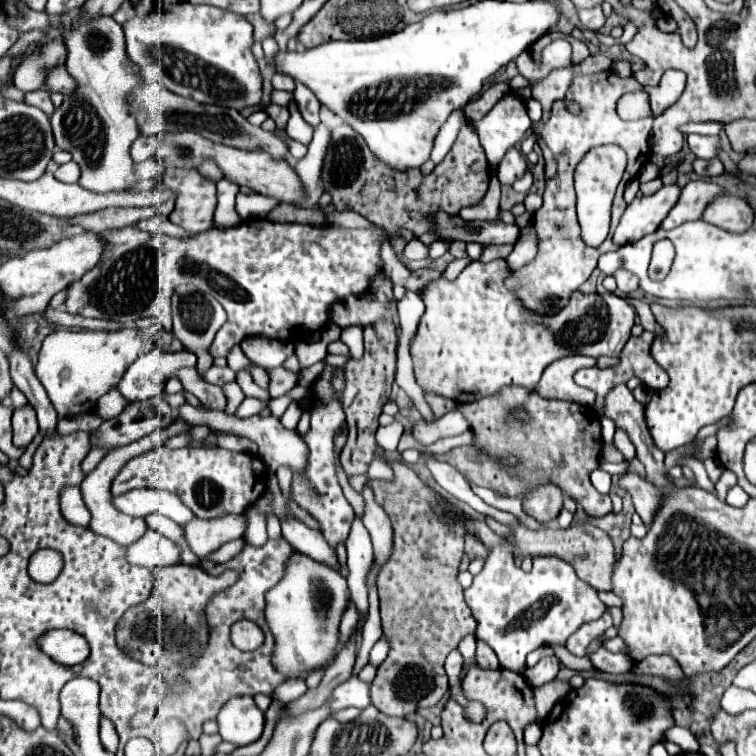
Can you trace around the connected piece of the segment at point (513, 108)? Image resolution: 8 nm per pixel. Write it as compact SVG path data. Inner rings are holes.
M514 93L504 95L494 109L480 121L472 123L478 131L480 145L486 151L490 173L500 163L510 147L516 147L530 129L526 101Z

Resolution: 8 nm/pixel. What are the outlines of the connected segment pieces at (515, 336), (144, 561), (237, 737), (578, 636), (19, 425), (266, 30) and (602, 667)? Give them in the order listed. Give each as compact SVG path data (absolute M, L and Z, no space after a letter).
M496 259L492 263L498 269L474 261L464 267L464 271L458 275L456 281L438 277L436 281L430 281L422 289L426 311L410 343L410 355L414 361L416 381L424 389L424 393L444 395L448 399L465 403L484 396L496 395L502 387L510 385L534 389L536 383L540 381L542 371L560 357L576 353L588 357L600 357L600 355L618 357L620 349L626 345L630 337L630 329L636 317L634 309L622 297L614 293L586 295L574 291L572 299L568 301L568 307L560 309L556 315L532 315L532 311L520 307L520 299L516 299L514 291L508 291L504 283L508 277L512 277L512 271L508 269L506 261Z
M148 529L142 539L138 539L134 545L126 549L126 555L130 563L154 569L154 567L168 567L180 563L182 551L174 541L168 541L158 531Z
M244 695L230 699L218 713L222 739L236 745L248 745L260 739L264 721L264 713L256 707L254 699Z
M606 611L600 619L590 621L590 623L584 623L584 625L568 639L568 643L566 643L568 651L570 651L572 655L582 655L582 657L584 657L590 641L592 641L594 637L602 635L610 625L612 625L612 617L610 617L608 611Z
M24 405L24 407L14 409L12 427L14 427L14 445L26 447L34 439L34 435L38 433L36 411L32 411L32 405Z
M246 15L246 19L254 25L254 39L256 41L262 41L266 35L274 33L274 27L268 25L260 15Z
M600 647L594 655L590 655L590 661L592 661L596 670L605 673L616 673L618 675L618 673L628 673L632 669L632 663L630 663L628 655L610 653L604 647Z

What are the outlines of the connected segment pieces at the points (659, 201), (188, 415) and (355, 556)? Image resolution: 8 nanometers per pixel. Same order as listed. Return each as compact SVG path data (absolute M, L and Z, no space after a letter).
M662 185L660 191L654 195L638 195L622 213L620 223L614 231L614 243L626 245L626 243L636 243L644 235L656 231L668 211L676 205L680 197L680 185Z
M188 403L180 407L179 415L193 426L206 424L212 430L228 431L228 433L234 433L234 435L248 437L250 441L254 441L258 445L258 457L270 469L288 467L292 473L296 473L296 471L304 471L304 463L308 463L308 445L304 443L302 435L298 435L296 429L286 429L278 419L272 419L272 417L262 419L258 415L254 415L252 419L241 419L227 415L224 411L194 407Z
M356 517L346 539L348 549L348 587L352 593L352 601L366 615L368 597L366 597L366 573L374 561L370 533L362 525L362 519Z

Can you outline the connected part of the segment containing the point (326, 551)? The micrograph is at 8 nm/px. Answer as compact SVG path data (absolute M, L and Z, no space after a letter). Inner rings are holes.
M286 519L286 521L282 521L282 535L300 553L312 557L318 563L332 565L334 569L340 569L338 557L336 557L334 549L326 543L322 533L308 529L306 525L302 525L296 519Z

